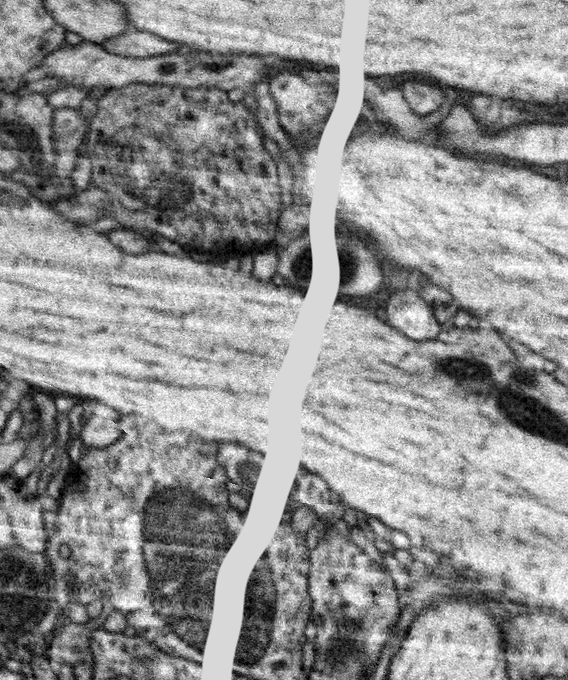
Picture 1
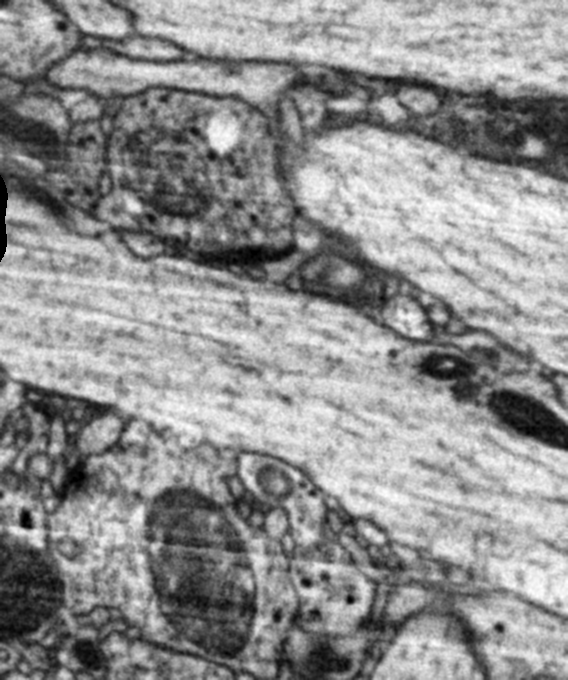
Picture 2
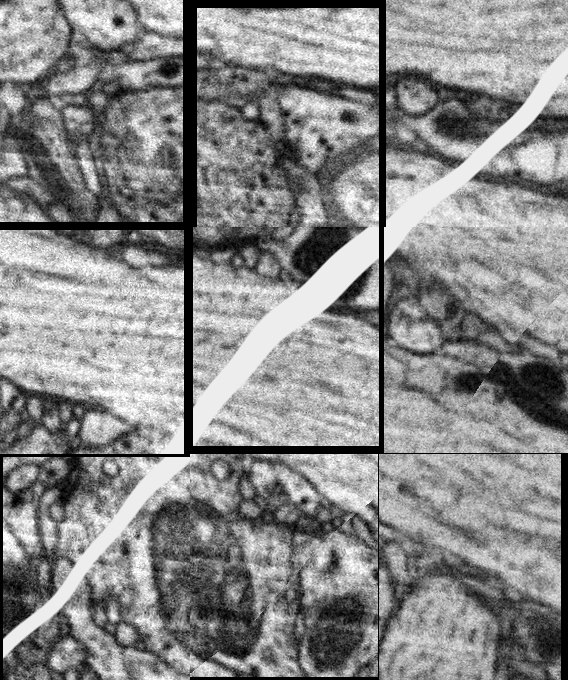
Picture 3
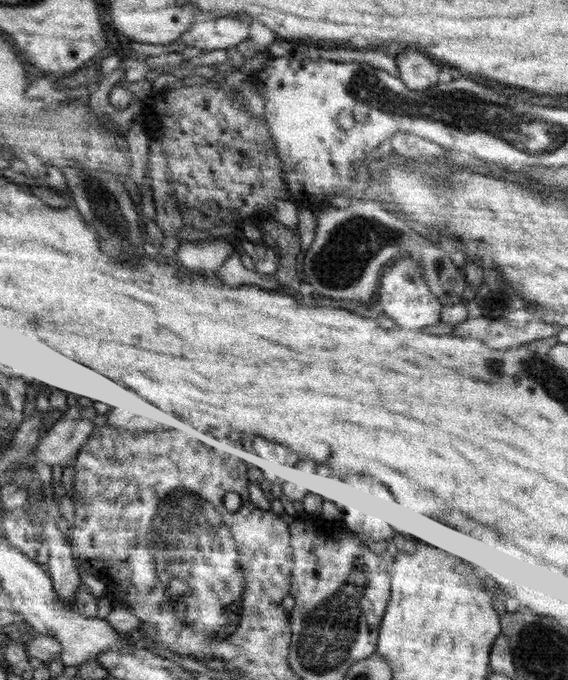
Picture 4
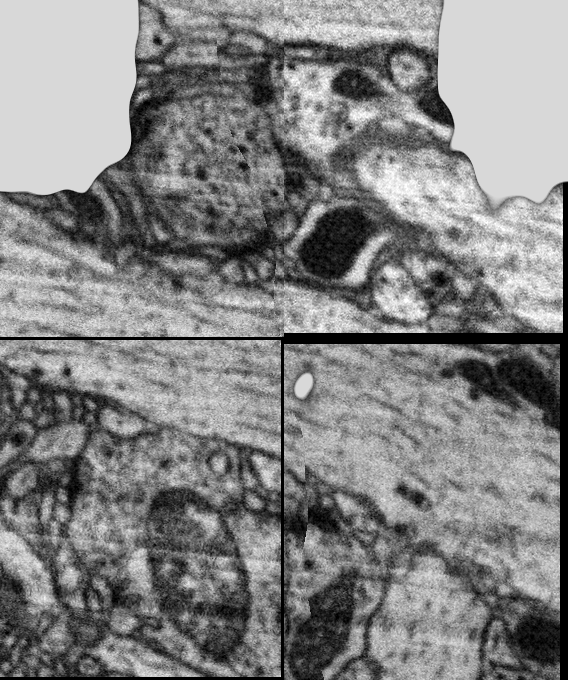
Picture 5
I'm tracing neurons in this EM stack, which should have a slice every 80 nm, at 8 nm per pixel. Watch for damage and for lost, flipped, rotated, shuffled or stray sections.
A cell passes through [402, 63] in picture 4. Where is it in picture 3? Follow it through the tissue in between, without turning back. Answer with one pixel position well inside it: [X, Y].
[417, 98]

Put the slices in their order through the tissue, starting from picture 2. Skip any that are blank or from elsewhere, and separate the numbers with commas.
2, 1, 3, 5, 4

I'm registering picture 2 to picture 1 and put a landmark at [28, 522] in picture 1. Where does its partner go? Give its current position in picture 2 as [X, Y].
[31, 521]

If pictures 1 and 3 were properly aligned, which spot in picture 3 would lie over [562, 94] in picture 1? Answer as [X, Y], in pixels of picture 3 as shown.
[563, 106]

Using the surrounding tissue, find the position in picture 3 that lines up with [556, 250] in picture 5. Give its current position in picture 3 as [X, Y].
[567, 276]

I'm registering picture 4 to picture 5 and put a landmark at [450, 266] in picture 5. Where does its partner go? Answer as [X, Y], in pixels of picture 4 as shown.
[462, 271]

